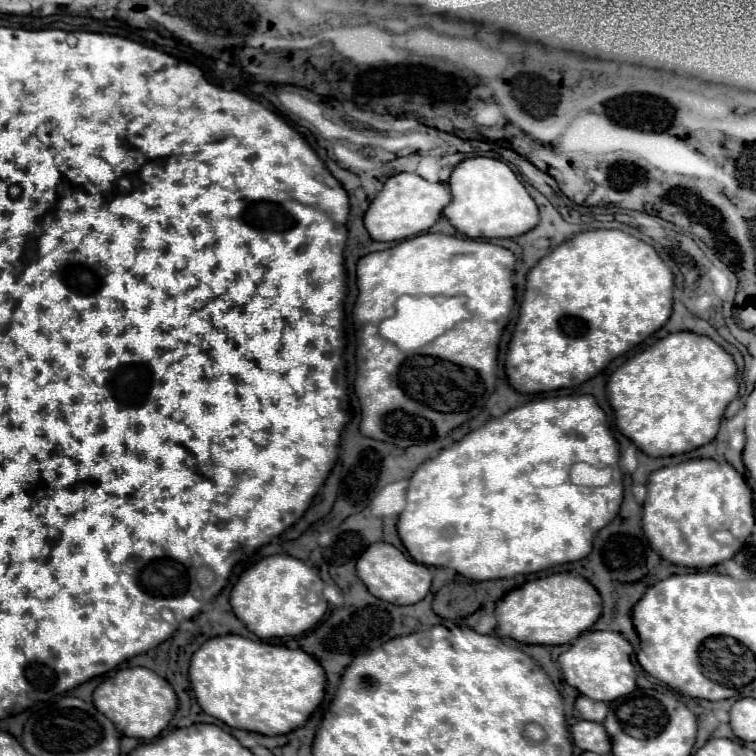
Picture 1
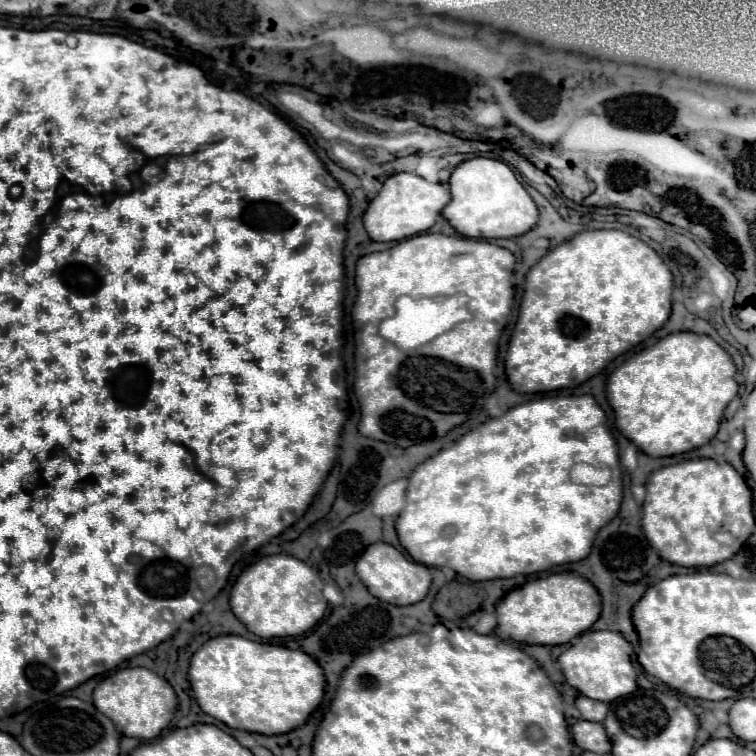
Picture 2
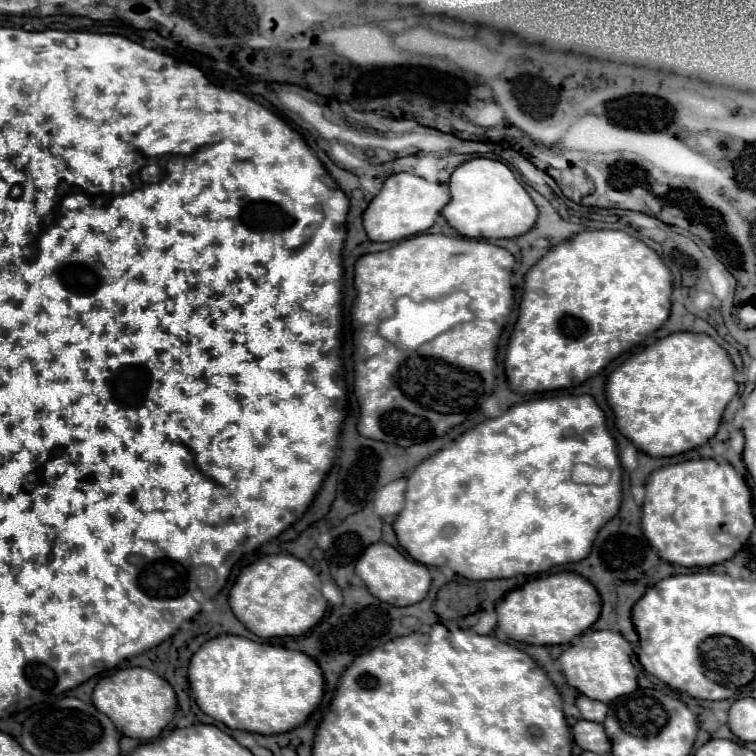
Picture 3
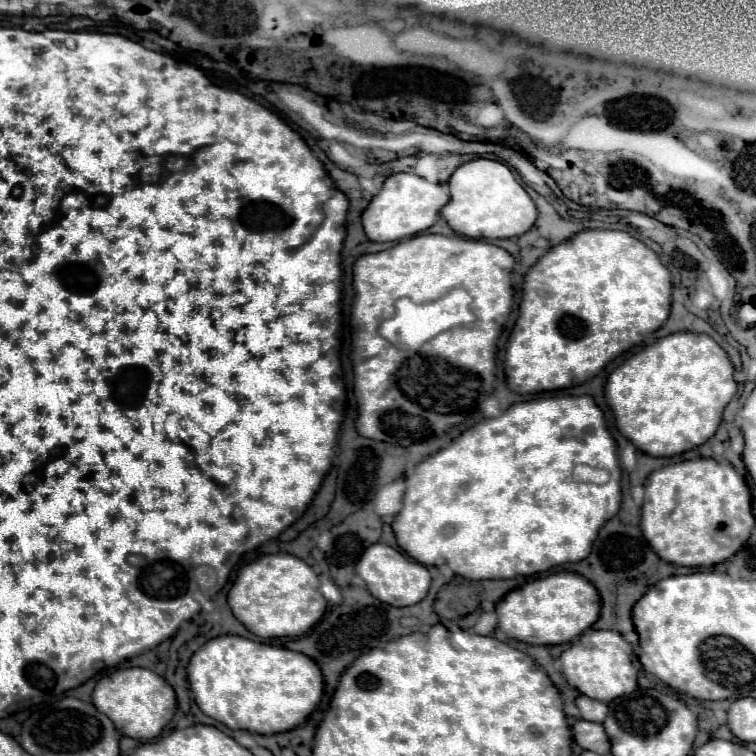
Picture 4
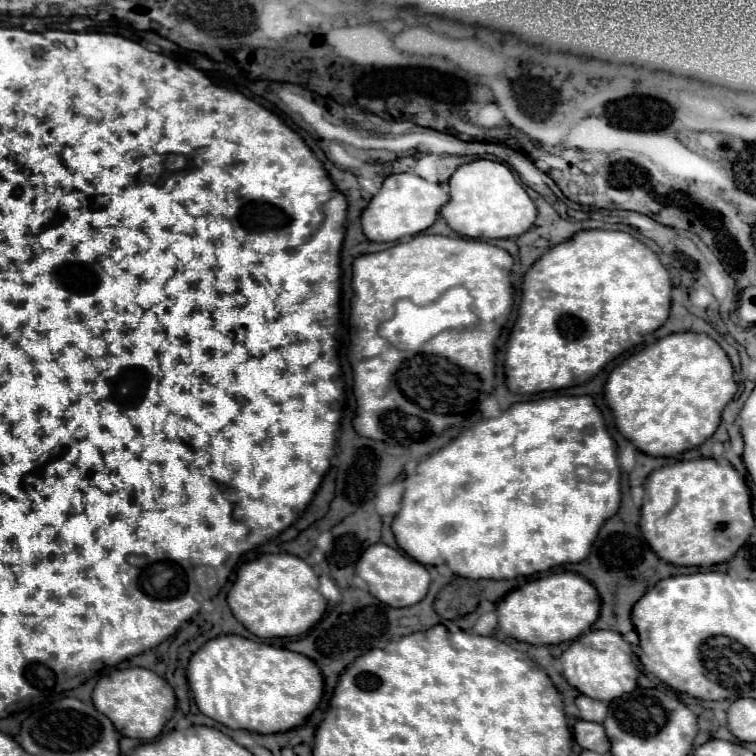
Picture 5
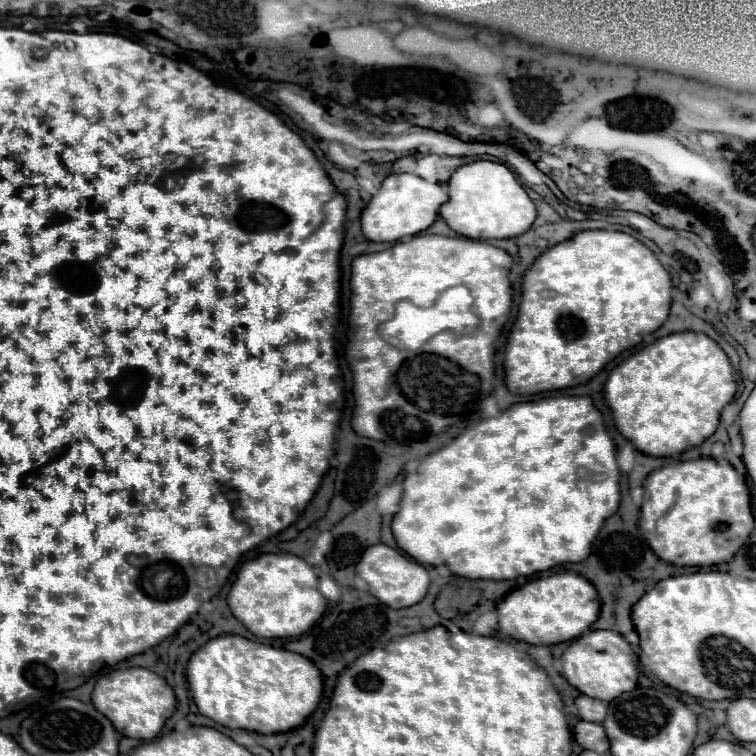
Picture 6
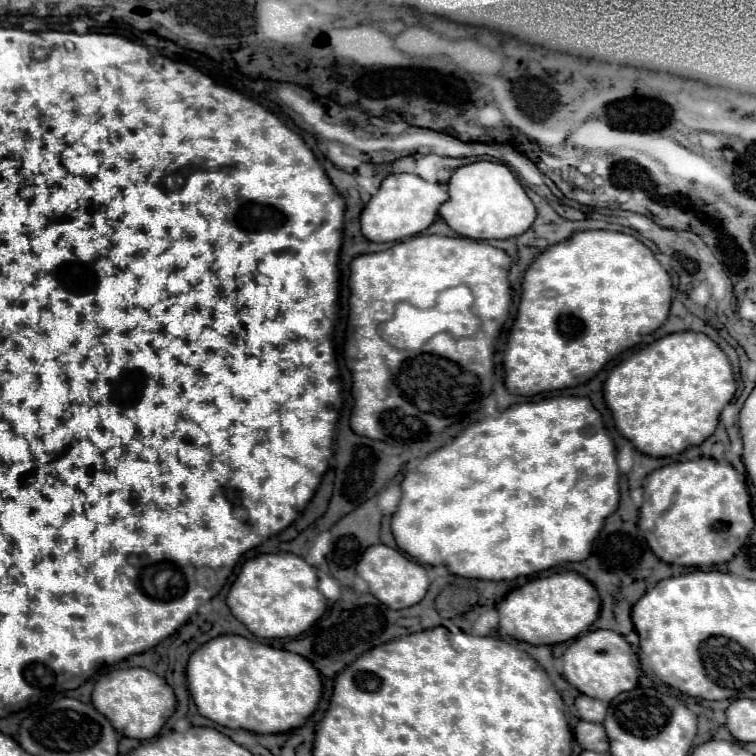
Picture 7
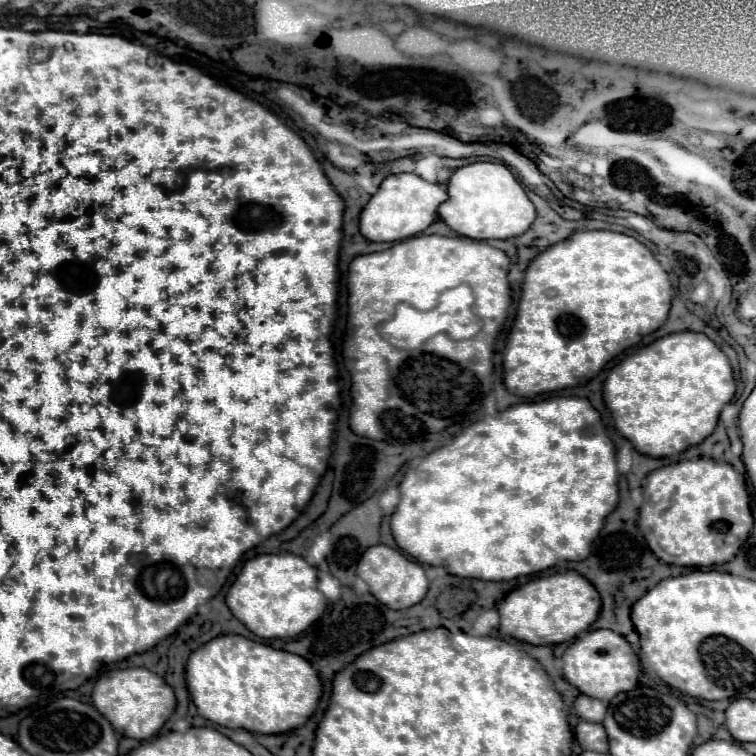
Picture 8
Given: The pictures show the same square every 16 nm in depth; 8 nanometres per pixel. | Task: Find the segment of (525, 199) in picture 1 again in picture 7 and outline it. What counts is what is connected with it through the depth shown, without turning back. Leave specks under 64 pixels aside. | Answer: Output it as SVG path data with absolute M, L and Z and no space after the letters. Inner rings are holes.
M478 160L460 166L448 182L448 202L440 206L440 216L460 236L472 240L516 238L524 234L536 220L536 208L516 176L500 162Z

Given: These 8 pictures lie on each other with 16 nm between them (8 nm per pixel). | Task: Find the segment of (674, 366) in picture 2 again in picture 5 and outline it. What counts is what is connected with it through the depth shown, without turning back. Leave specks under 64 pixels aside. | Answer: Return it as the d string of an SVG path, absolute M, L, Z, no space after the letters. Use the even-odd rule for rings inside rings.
M676 332L658 340L652 348L640 350L612 370L604 386L606 402L614 412L616 428L638 450L650 456L674 456L704 444L718 428L724 406L734 398L738 386L726 352L706 334Z

